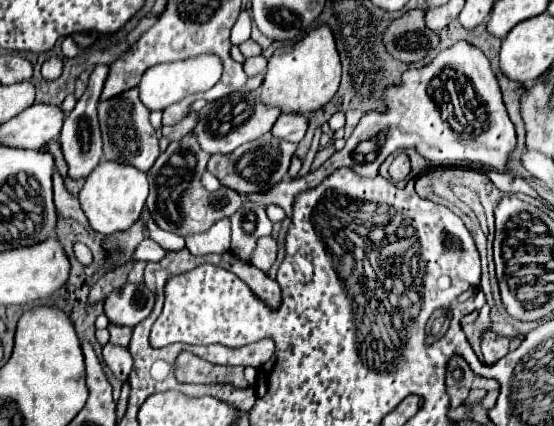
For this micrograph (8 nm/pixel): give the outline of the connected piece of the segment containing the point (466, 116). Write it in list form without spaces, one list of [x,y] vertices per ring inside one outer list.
[[[458,41],[440,51],[428,65],[406,69],[398,85],[382,89],[380,101],[384,111],[366,111],[354,133],[346,139],[346,145],[324,161],[318,171],[282,181],[270,191],[250,193],[248,199],[262,205],[278,203],[290,217],[294,197],[318,185],[338,167],[352,167],[358,175],[374,177],[378,175],[380,163],[390,153],[408,147],[416,149],[424,159],[442,165],[452,161],[474,161],[490,165],[496,171],[508,169],[508,161],[516,151],[516,131],[502,103],[496,75],[492,73],[486,55],[472,43]]]

